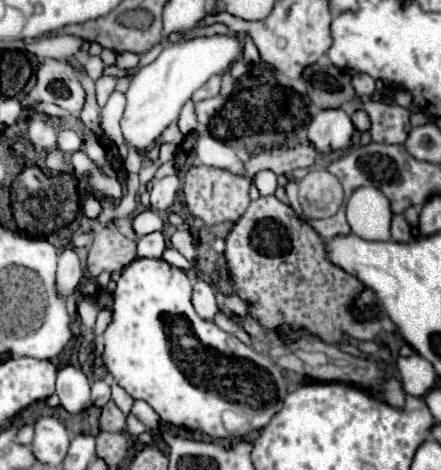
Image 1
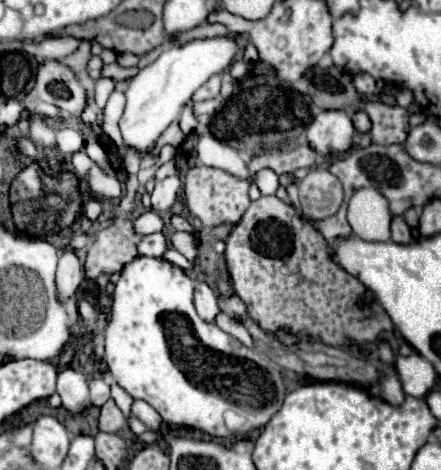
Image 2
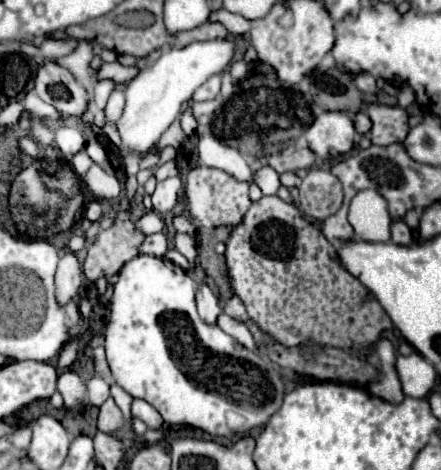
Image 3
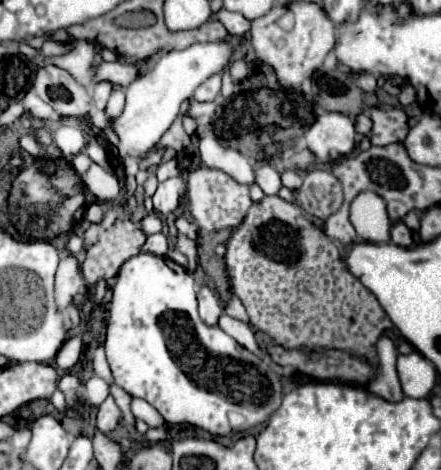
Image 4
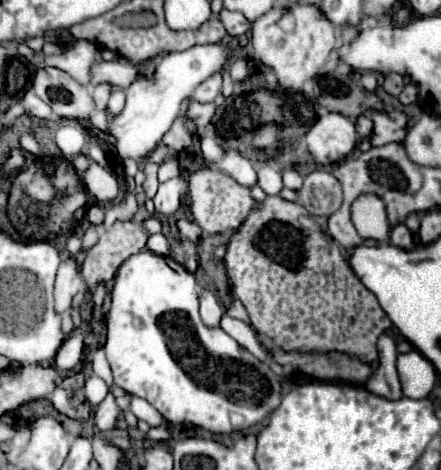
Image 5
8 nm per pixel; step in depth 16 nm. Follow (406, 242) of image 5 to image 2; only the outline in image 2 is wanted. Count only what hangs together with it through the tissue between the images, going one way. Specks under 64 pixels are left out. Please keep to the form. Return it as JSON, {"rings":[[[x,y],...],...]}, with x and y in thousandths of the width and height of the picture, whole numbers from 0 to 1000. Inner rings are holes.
{"rings":[[[893,460],[893,468],[889,468],[889,511],[907,515],[907,519],[925,519],[934,511],[934,494],[930,494],[930,481],[921,477],[916,460]]]}

